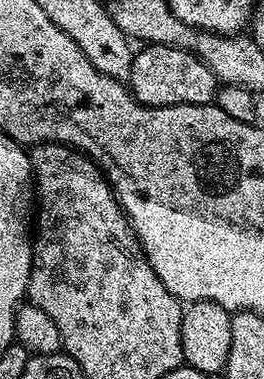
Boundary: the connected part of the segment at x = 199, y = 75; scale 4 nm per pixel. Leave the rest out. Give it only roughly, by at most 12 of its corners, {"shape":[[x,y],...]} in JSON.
{"shape":[[149,43],[126,86],[137,103],[215,100],[218,80],[194,52]]}

